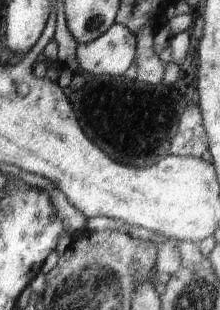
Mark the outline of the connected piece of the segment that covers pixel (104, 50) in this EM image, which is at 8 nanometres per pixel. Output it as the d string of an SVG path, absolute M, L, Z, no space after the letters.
M114 23L92 42L77 46L78 66L89 74L124 76L135 61L137 36L122 23Z

